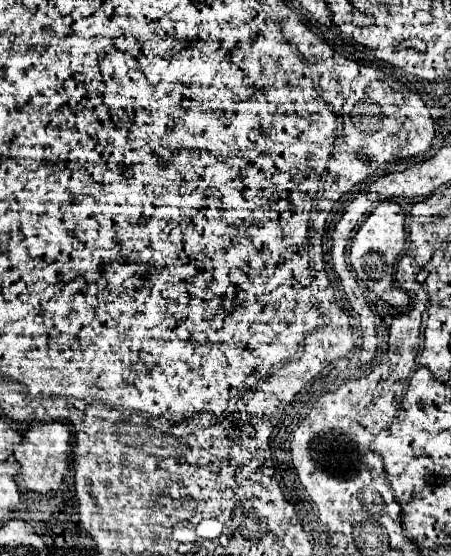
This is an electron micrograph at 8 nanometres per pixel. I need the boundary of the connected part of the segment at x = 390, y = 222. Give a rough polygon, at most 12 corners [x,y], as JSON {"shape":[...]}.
{"shape":[[380,203],[352,239],[352,269],[384,269],[404,250],[404,211]]}

